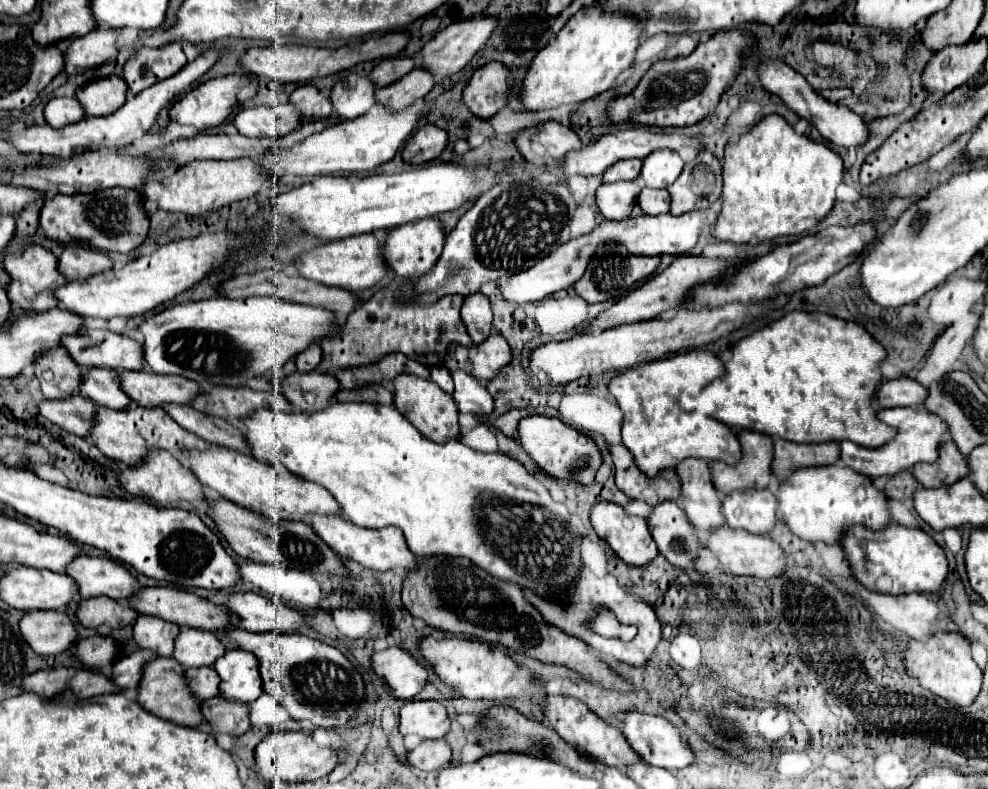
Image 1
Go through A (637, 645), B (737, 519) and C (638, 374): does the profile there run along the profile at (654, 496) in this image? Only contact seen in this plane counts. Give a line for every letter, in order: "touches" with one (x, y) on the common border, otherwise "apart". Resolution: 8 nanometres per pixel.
A: apart
B: apart
C: touches (641, 469)

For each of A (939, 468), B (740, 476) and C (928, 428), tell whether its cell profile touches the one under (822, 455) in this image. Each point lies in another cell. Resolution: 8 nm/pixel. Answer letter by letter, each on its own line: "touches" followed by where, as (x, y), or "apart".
A: apart
B: touches (772, 459)
C: touches (840, 451)

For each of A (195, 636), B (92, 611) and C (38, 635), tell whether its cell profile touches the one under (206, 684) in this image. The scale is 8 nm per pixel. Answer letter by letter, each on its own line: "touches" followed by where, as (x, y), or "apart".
A: touches (199, 667)
B: apart
C: apart

